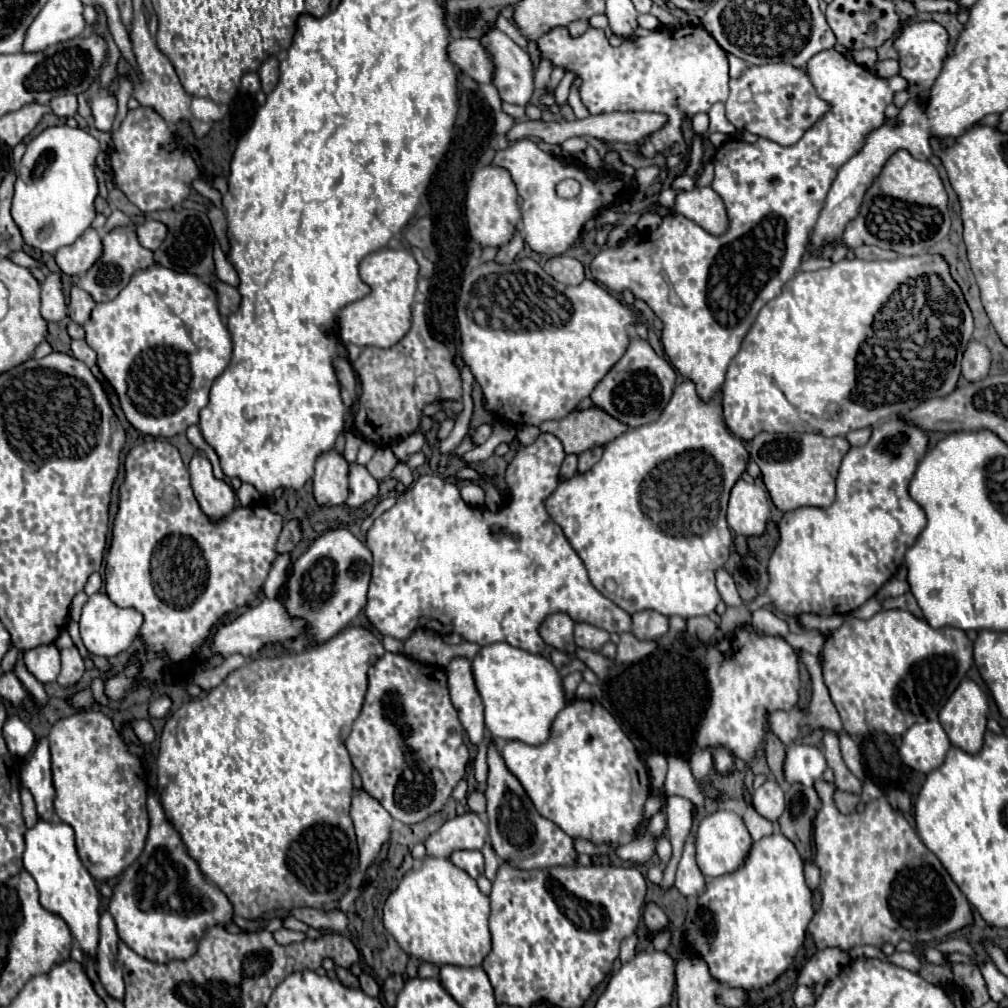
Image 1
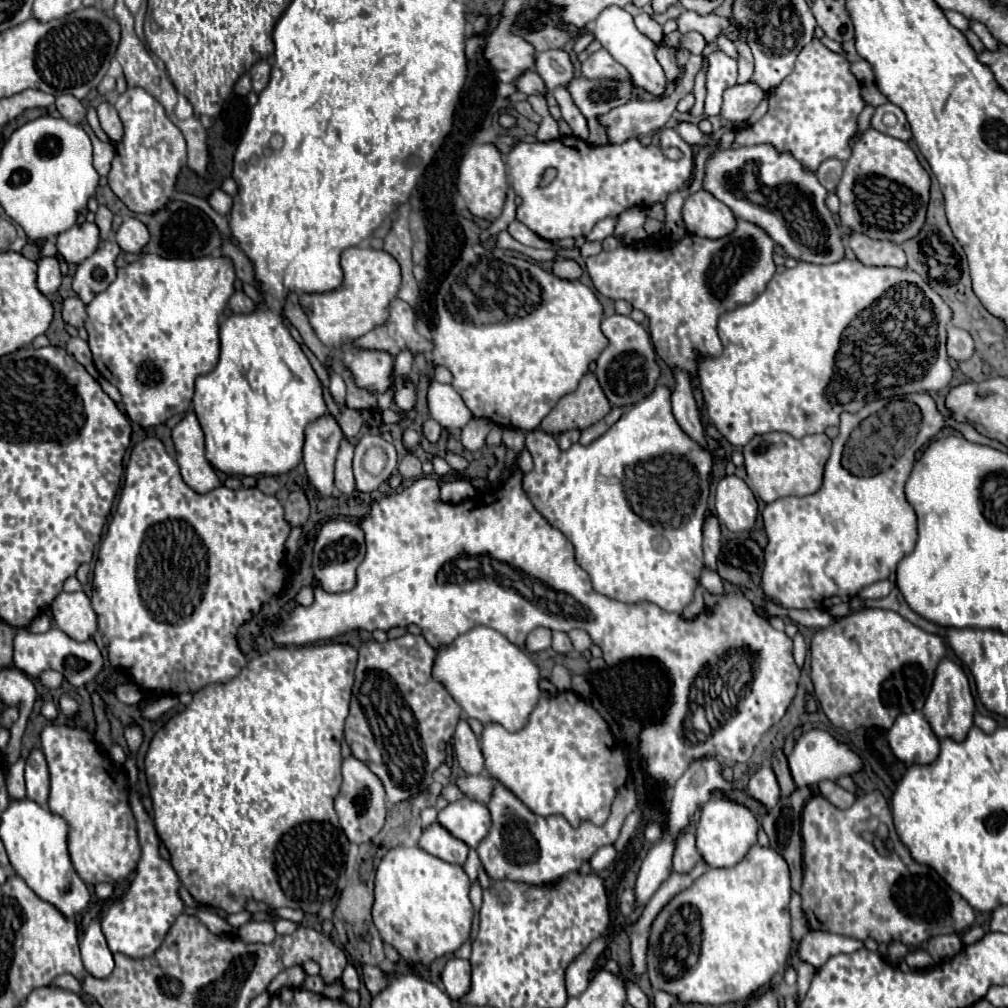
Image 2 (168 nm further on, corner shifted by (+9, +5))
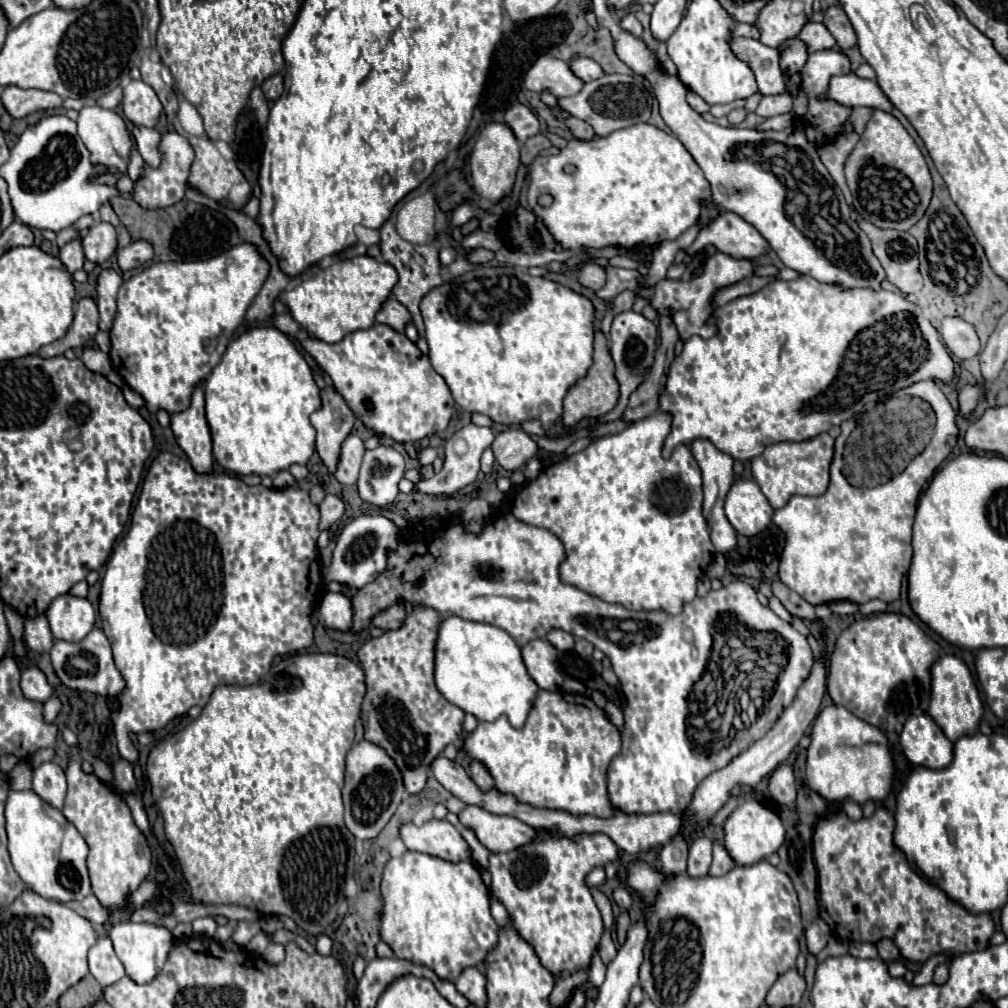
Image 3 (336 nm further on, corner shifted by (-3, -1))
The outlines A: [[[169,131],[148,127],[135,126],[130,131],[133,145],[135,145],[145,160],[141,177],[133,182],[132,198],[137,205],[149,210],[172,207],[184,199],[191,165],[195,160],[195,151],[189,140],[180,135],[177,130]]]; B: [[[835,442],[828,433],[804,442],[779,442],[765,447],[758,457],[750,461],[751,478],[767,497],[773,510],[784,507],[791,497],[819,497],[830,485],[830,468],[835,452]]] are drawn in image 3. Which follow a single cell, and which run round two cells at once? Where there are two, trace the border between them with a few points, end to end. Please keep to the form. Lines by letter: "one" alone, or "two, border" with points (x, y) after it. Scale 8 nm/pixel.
A: two, border (161, 129), (157, 144), (160, 160), (156, 166), (145, 163)
B: one

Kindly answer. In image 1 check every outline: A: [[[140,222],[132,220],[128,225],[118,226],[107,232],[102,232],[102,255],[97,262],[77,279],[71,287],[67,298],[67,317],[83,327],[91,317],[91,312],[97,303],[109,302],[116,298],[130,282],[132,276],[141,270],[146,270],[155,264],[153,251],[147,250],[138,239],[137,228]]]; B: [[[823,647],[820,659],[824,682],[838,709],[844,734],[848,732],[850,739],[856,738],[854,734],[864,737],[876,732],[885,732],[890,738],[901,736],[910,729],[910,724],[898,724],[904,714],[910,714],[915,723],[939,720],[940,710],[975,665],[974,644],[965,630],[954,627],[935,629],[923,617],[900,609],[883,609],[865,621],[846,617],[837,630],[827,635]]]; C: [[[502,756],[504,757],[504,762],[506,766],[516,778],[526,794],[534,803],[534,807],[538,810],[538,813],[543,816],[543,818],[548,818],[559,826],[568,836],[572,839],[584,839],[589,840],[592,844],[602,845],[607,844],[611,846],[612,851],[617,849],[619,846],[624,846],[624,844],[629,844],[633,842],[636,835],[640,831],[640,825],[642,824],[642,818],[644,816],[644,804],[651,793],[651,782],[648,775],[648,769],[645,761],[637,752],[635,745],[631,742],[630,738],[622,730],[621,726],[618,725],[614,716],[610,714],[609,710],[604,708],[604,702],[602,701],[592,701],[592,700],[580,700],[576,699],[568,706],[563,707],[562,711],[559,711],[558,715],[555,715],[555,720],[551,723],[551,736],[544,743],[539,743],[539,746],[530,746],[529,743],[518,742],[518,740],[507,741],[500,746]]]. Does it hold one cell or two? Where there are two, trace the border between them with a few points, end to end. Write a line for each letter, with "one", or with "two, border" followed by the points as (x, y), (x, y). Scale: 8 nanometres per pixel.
A: two, border (77, 282), (87, 293), (97, 302)
B: one
C: one

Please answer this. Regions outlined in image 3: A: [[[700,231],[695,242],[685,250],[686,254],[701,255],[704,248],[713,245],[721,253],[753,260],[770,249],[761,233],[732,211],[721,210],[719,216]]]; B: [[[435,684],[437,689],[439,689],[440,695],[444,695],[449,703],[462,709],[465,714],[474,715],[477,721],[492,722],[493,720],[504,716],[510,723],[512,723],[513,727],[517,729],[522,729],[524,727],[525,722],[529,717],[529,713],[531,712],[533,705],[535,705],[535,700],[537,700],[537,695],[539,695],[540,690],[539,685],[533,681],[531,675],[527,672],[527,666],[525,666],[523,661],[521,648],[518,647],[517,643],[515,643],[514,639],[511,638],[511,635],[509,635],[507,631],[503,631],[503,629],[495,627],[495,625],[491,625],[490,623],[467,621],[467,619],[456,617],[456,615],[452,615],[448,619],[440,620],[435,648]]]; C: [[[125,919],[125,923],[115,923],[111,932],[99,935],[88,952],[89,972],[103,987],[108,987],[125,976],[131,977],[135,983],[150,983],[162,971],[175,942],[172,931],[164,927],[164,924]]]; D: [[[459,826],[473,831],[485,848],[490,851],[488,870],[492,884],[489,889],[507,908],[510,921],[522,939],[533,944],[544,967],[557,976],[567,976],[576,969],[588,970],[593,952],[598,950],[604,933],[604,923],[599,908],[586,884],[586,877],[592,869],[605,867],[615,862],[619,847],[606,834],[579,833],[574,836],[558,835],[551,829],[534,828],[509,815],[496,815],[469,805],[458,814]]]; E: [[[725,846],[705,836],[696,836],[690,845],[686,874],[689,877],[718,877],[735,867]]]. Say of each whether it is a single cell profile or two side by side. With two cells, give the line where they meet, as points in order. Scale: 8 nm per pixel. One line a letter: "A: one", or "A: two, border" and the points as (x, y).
A: one
B: one
C: two, border (105, 934), (109, 937), (114, 953), (126, 975)
D: two, border (535, 828), (535, 834), (529, 842), (520, 844), (508, 851), (490, 852)
E: two, border (714, 842), (712, 844), (711, 864), (708, 868), (708, 875)

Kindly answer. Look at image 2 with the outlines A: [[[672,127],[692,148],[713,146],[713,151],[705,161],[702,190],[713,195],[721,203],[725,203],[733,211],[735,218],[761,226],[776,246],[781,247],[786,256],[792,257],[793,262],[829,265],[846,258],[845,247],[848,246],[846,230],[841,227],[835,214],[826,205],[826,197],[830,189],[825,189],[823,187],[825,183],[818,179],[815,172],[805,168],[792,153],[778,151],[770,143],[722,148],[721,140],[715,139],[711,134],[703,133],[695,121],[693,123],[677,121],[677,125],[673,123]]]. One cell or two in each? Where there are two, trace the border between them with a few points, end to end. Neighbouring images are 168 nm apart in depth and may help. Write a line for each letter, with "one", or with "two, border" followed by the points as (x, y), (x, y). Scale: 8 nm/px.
A: one

